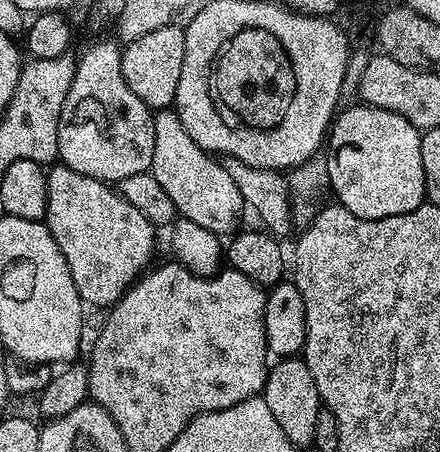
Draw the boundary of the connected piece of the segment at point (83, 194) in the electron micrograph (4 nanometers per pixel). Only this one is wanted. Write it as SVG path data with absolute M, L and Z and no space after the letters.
M62 163L47 169L45 224L57 247L61 247L65 263L69 263L84 306L114 305L152 264L156 226L151 225L133 203L120 197L110 184L79 174Z

